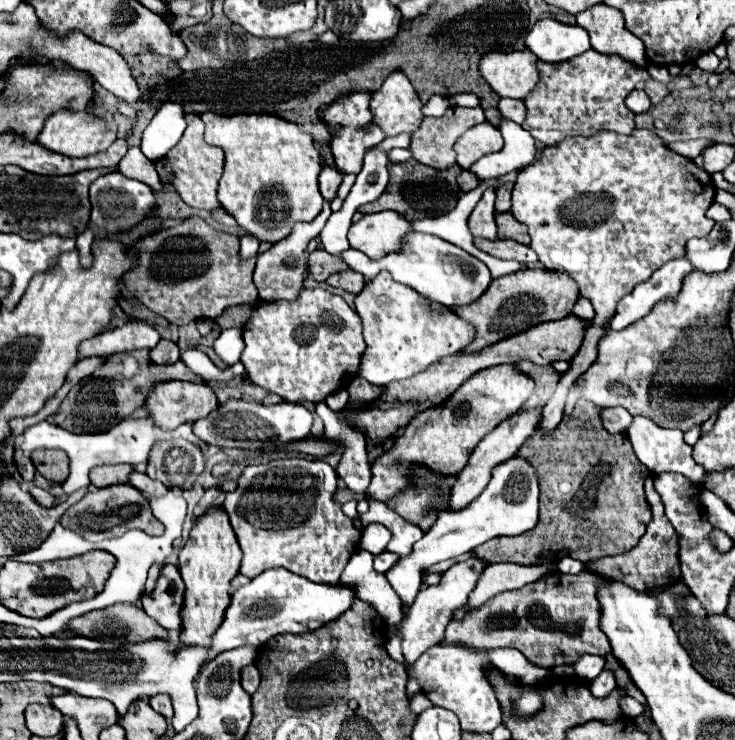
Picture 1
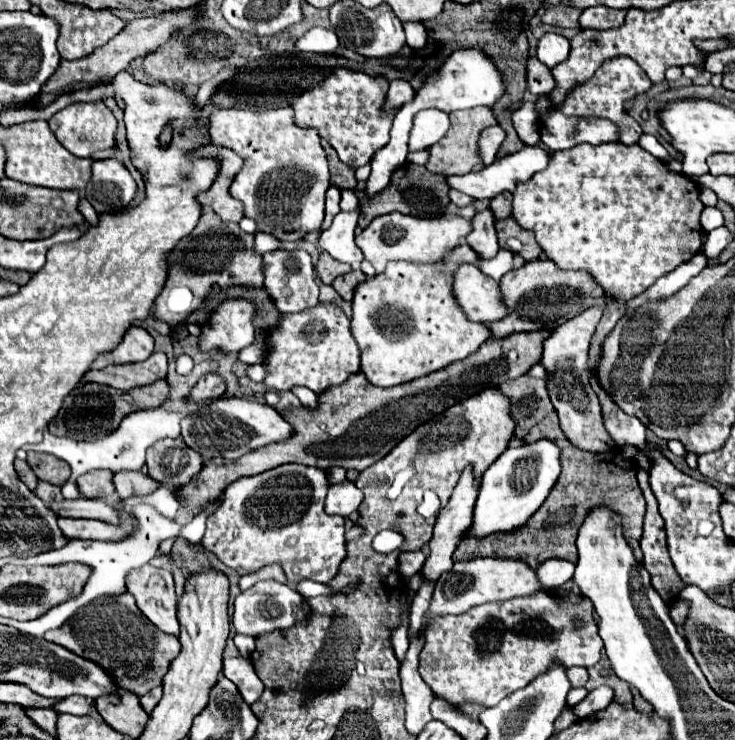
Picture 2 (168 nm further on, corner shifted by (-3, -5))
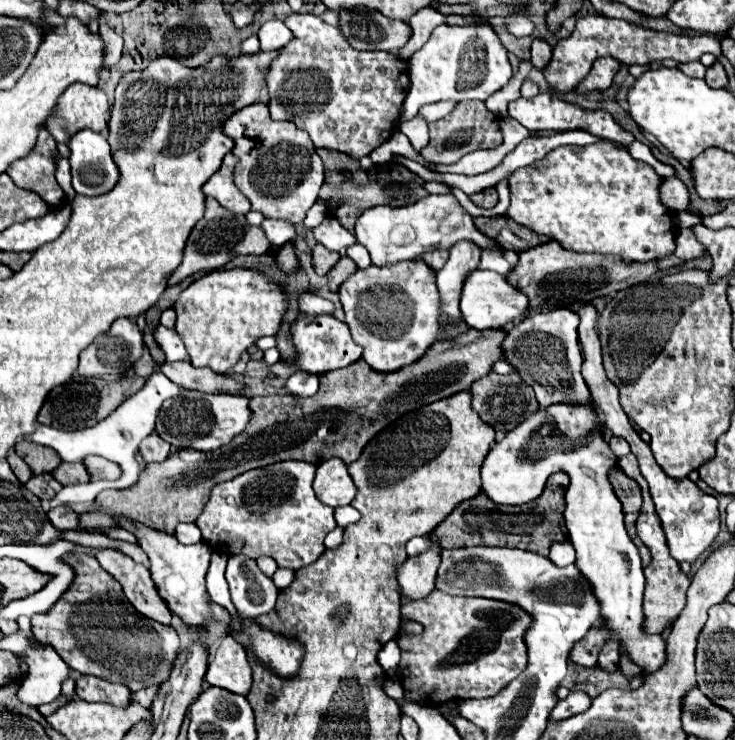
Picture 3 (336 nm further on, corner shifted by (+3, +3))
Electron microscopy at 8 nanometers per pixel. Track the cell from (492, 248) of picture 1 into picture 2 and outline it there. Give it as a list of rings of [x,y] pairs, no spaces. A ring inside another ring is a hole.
[[[466,243],[458,245],[458,249],[454,249],[446,257],[446,261],[432,263],[432,265],[390,263],[384,273],[358,285],[354,299],[352,299],[352,311],[354,311],[352,331],[362,351],[360,369],[372,385],[394,387],[394,385],[414,381],[418,377],[426,377],[438,369],[444,369],[446,365],[454,361],[466,359],[490,337],[490,331],[482,323],[468,321],[468,317],[458,309],[458,305],[454,305],[454,295],[450,289],[450,279],[452,279],[450,271],[464,261],[480,261],[478,253],[470,249]]]

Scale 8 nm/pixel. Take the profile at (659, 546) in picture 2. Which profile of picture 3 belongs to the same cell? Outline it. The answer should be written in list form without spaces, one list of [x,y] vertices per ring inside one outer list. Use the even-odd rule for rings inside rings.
[[[634,453],[618,459],[618,467],[634,481],[640,483],[642,487],[642,497],[644,497],[644,505],[642,505],[642,511],[640,511],[640,517],[638,517],[638,523],[636,523],[636,529],[638,529],[638,535],[640,539],[644,541],[644,545],[650,549],[652,553],[652,563],[644,569],[644,577],[646,577],[646,589],[644,589],[644,601],[642,601],[642,611],[644,611],[644,633],[648,635],[656,635],[656,633],[664,633],[666,627],[670,627],[676,617],[680,615],[680,611],[684,609],[686,605],[686,589],[690,585],[690,579],[688,575],[682,573],[680,565],[670,557],[670,551],[668,551],[668,543],[666,543],[666,537],[664,537],[664,531],[662,531],[662,525],[660,525],[660,519],[658,519],[658,513],[654,509],[654,501],[650,497],[650,491],[648,491],[648,483],[646,479],[642,477],[640,469],[638,469],[638,459]]]

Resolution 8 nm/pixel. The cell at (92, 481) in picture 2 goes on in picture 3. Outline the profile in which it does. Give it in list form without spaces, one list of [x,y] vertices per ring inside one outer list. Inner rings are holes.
[[[60,463],[58,469],[50,473],[60,485],[72,485],[72,483],[84,483],[90,481],[88,471],[82,463]]]

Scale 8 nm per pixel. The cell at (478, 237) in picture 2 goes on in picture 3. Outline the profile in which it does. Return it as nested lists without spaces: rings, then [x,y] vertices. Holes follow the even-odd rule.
[[[460,241],[460,245],[454,245],[450,249],[450,259],[436,273],[436,287],[440,291],[442,303],[440,325],[444,331],[444,337],[440,341],[454,341],[460,335],[460,331],[456,329],[456,323],[460,321],[460,291],[468,273],[472,273],[478,267],[478,261],[480,249],[476,249],[476,245],[468,245],[468,241]]]

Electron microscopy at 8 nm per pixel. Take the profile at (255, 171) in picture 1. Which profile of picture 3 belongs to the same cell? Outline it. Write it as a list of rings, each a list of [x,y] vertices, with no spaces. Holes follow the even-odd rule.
[[[248,105],[224,123],[224,133],[234,139],[232,153],[240,157],[236,165],[236,185],[250,199],[252,209],[266,217],[284,217],[286,221],[302,223],[308,209],[316,203],[324,183],[322,161],[308,137],[290,121],[270,119],[268,105]]]

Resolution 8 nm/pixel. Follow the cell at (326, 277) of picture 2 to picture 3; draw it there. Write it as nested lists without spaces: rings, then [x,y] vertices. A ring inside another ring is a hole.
[[[320,243],[312,251],[312,265],[314,265],[314,271],[318,275],[326,275],[336,265],[338,259],[340,259],[340,255],[336,251],[330,251]]]

